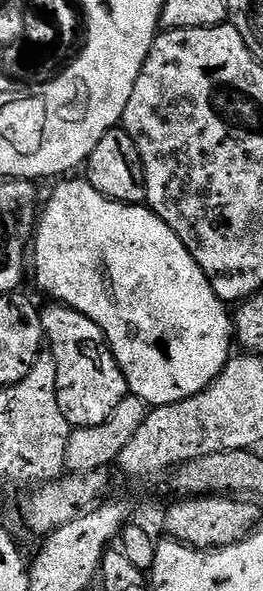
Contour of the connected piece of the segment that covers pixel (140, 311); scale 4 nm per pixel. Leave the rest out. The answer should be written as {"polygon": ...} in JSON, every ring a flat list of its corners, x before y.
{"polygon":[[62,179,55,184,59,185,51,191,46,206,43,209,41,206,40,212,37,214,36,228,32,238,32,277,34,273,35,283,50,296,50,299,88,315,88,319,92,319,92,323,96,323,96,327,100,327,100,331,104,331,106,341,126,380,127,390,133,396,139,397,146,406,157,407,180,403,184,399,204,391,218,378,220,371,232,356,230,341,232,345,235,332,232,313,226,310,229,308,218,298,216,291,212,291,210,280,204,275,204,271,200,271,200,267,196,263,196,259,192,259,188,247,184,247,184,243,180,243,176,231,172,231,172,227,168,227,168,223,161,221,150,208,145,204,125,205,119,201,110,201,104,195,100,195,100,191,96,191,96,187,92,187,89,181,85,179,70,180,74,179]]}

